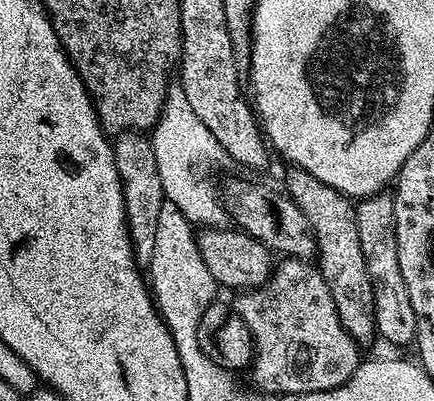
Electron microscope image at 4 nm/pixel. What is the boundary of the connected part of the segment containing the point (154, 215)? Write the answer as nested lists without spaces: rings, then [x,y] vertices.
[[[124,132],[115,135],[112,147],[116,170],[120,174],[120,182],[122,183],[126,229],[130,235],[134,261],[140,266],[148,266],[152,262],[152,249],[156,246],[156,225],[160,206],[167,200],[164,186],[160,186],[160,170],[156,166],[156,150],[152,150],[149,135],[140,132]]]

